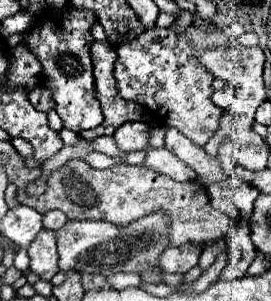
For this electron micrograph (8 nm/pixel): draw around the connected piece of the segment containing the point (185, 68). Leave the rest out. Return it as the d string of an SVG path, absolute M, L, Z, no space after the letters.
M189 24L181 34L177 34L173 28L155 26L133 42L117 48L117 62L113 70L117 90L121 96L125 96L125 100L137 102L147 110L157 110L165 125L177 128L193 143L203 147L217 132L223 110L211 102L211 82L215 76L211 76L211 72L199 64L199 52L207 48L225 48L229 42L229 36L223 30L213 28L213 24L207 30Z

